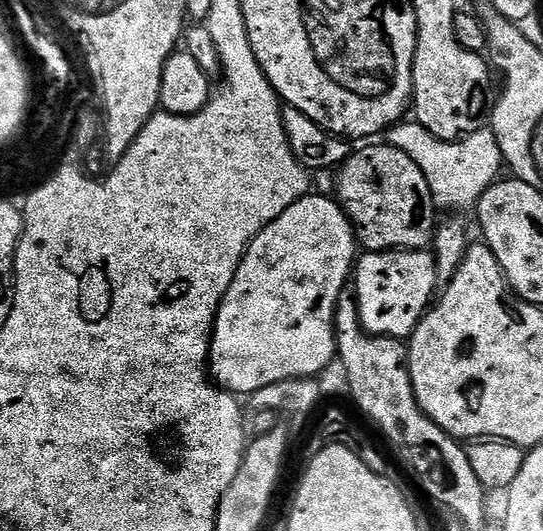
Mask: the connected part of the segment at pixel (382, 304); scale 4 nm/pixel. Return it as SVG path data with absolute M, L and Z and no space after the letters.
M430 248L364 252L353 270L353 296L359 302L359 322L366 333L375 337L410 338L432 304L438 285L437 263Z

